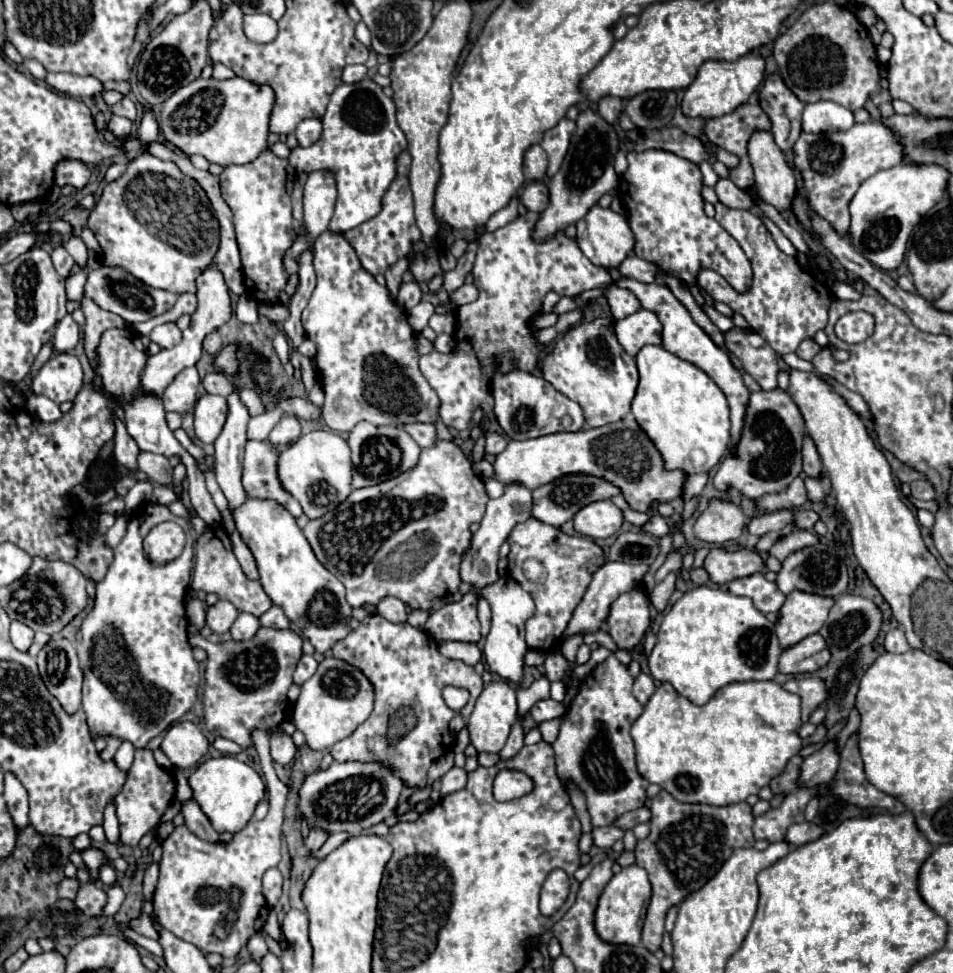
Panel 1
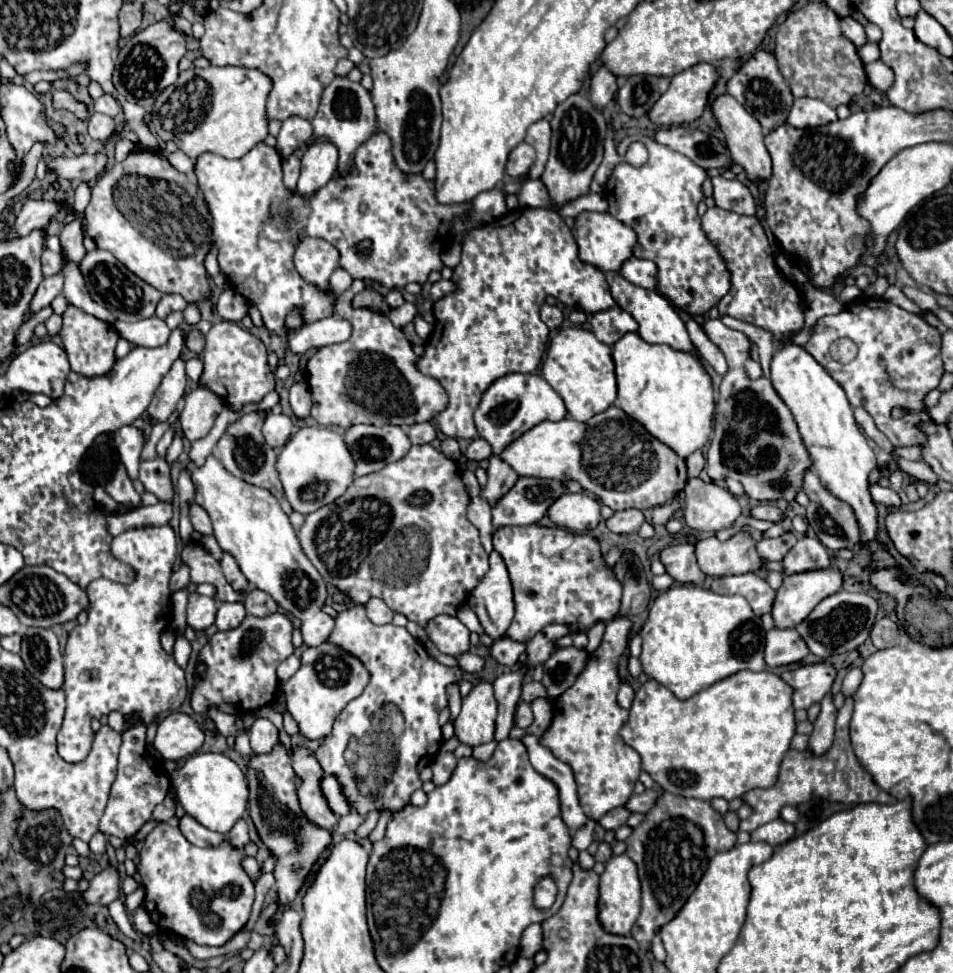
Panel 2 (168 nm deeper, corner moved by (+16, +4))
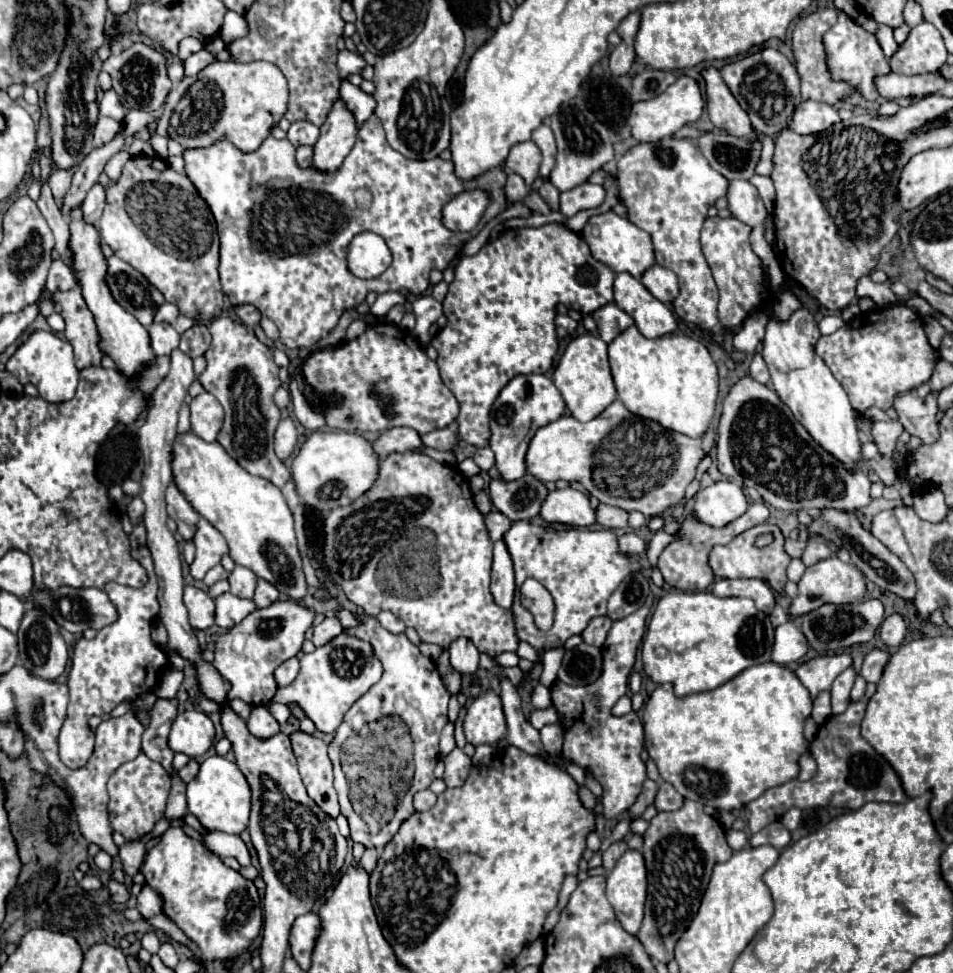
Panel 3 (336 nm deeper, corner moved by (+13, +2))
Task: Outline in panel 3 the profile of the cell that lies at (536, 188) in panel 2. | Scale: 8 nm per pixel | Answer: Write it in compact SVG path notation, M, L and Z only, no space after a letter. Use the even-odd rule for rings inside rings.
M583 183L571 191L561 193L561 213L565 217L573 217L585 209L597 209L605 199L605 189L601 185Z

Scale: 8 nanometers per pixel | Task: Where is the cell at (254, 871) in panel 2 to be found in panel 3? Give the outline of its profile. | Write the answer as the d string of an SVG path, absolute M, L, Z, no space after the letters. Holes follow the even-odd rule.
M209 831L203 837L205 837L203 845L207 849L211 849L213 853L217 853L221 859L223 857L235 857L241 865L251 863L247 845L241 841L239 835L229 835L229 833L221 833L221 831Z

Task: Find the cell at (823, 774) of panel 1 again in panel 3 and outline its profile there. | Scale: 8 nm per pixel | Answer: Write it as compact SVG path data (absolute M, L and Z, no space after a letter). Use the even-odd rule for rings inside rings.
M853 667L845 669L835 681L833 681L833 687L831 687L831 705L833 705L833 715L839 715L847 709L847 705L851 703L849 699L849 693L853 689L853 683L855 683L855 677L857 677L857 671Z

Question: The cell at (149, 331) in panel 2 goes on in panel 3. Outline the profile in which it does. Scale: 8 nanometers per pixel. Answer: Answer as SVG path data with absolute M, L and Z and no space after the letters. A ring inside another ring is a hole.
M153 323L149 335L155 355L171 355L171 351L179 347L179 333L169 323Z

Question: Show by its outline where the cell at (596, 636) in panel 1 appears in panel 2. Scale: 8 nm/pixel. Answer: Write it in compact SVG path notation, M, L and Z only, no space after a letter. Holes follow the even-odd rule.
M622 681L622 683L620 683L620 689L618 689L618 703L620 703L620 707L630 709L632 699L634 699L634 689L632 689L632 685L630 685L628 681Z

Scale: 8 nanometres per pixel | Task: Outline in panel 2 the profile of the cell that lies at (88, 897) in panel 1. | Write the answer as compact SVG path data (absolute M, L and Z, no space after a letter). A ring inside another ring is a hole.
M106 867L102 873L98 873L90 887L82 893L82 899L90 905L110 905L120 895L120 877L114 867Z

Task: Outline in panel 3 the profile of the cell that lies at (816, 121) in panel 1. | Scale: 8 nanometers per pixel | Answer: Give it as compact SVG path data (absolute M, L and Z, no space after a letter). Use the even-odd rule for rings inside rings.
M803 101L797 105L789 127L799 135L813 135L829 129L837 121L839 115L833 105L819 103L819 101Z

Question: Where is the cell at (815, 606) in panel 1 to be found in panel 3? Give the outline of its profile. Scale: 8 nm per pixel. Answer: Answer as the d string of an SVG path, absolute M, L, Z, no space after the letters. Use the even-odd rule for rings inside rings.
M829 557L829 559L823 559L815 565L807 567L807 571L803 573L803 577L799 581L799 597L793 599L789 613L793 617L799 617L825 603L837 603L837 605L839 603L855 603L855 601L865 599L865 593L867 593L867 585L865 585L865 577L863 577L861 569L857 565L841 561L837 557Z

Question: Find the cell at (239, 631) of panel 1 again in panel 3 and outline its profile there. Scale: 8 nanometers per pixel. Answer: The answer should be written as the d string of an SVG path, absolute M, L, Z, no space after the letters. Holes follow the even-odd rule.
M223 593L215 599L215 623L223 629L231 629L255 611L253 599L241 599L233 593Z

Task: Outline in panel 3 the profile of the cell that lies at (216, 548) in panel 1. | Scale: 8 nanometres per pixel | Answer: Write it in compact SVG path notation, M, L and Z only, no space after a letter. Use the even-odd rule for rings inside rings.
M215 565L213 569L207 571L207 575L205 575L203 581L205 581L205 585L211 587L211 585L215 585L215 583L221 581L221 579L227 579L227 571L225 571L221 565Z

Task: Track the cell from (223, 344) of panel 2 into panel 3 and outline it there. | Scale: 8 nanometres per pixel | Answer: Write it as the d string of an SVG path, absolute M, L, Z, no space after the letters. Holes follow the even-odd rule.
M217 317L217 319L213 319L213 323L211 323L209 329L211 329L213 341L211 341L211 347L205 353L207 369L199 375L199 381L205 387L205 391L209 391L211 395L215 395L217 401L225 409L225 423L223 423L223 427L219 431L217 441L251 475L265 477L273 485L283 487L285 481L291 479L291 473L283 465L283 461L277 459L277 455L273 451L273 433L275 433L275 429L277 429L277 425L281 421L281 411L273 403L273 393L281 385L281 381L279 381L279 367L273 361L273 353L255 337L255 333L249 327L245 327L243 323L237 323L237 321L229 319L229 317Z

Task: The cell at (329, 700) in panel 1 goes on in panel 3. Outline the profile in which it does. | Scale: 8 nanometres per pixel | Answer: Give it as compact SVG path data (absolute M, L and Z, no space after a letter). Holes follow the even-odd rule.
M347 633L337 635L327 645L315 649L309 655L303 655L299 661L301 661L299 675L289 687L277 689L273 701L275 703L297 701L301 709L307 713L307 717L315 723L315 727L323 733L335 733L343 715L361 695L365 695L381 679L383 673L381 661L375 657L371 645Z

